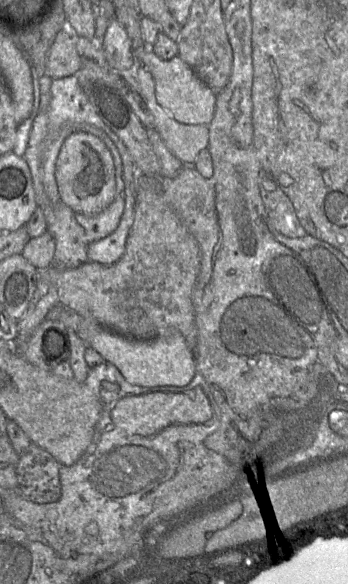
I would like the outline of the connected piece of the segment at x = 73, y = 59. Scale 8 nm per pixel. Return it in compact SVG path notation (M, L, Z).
M69 28L60 31L46 57L46 75L60 79L75 75L81 68L81 58L75 46L75 37Z

